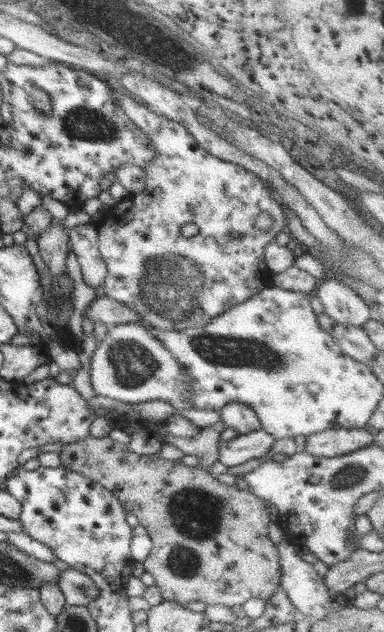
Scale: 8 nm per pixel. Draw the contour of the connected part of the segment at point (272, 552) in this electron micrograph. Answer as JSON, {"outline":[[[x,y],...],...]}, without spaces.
{"outline":[[[108,436],[104,438],[88,437],[78,442],[66,444],[61,449],[62,466],[66,469],[80,472],[84,477],[90,478],[92,481],[99,483],[102,487],[109,489],[120,501],[123,509],[138,518],[139,524],[148,532],[153,546],[147,558],[142,562],[146,573],[150,573],[155,579],[155,584],[159,587],[161,596],[164,600],[176,601],[183,605],[190,601],[202,601],[206,605],[218,604],[226,607],[234,607],[234,605],[243,606],[248,599],[256,597],[258,599],[267,600],[281,585],[281,565],[278,551],[278,544],[270,541],[267,536],[269,523],[275,521],[270,517],[270,511],[267,508],[268,502],[253,495],[250,491],[240,490],[233,486],[228,486],[216,480],[214,476],[207,470],[203,470],[198,466],[185,465],[182,460],[168,460],[156,455],[145,456],[129,451],[127,446],[122,443],[113,442]]]}

